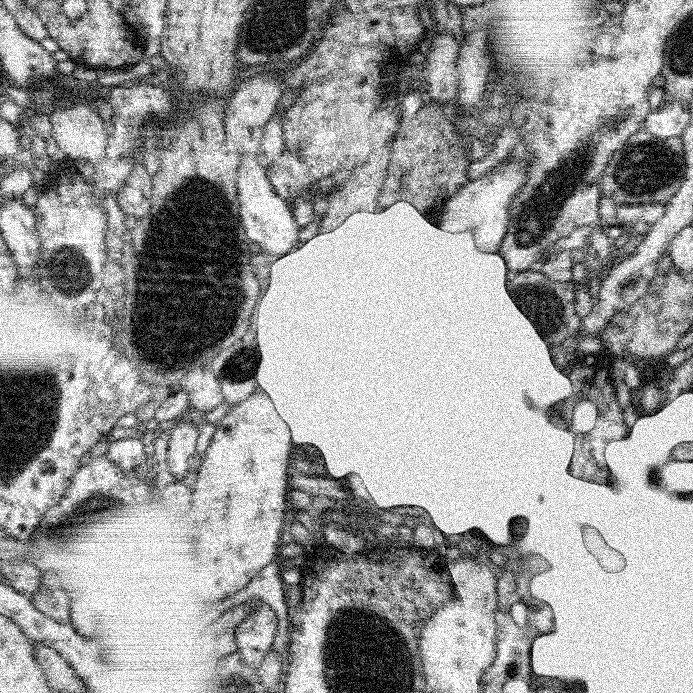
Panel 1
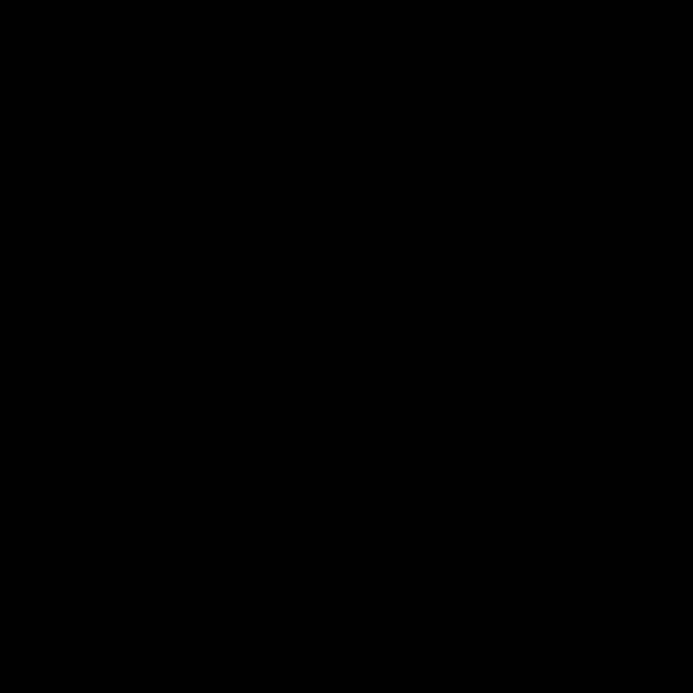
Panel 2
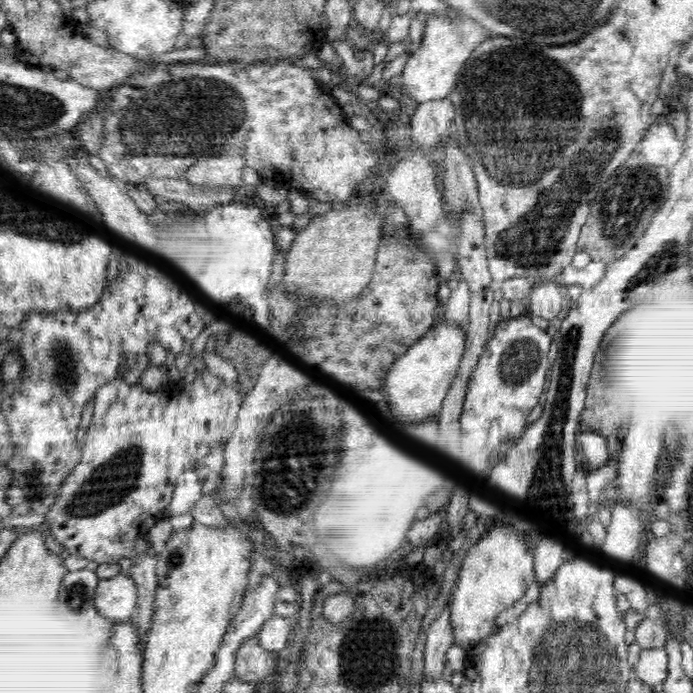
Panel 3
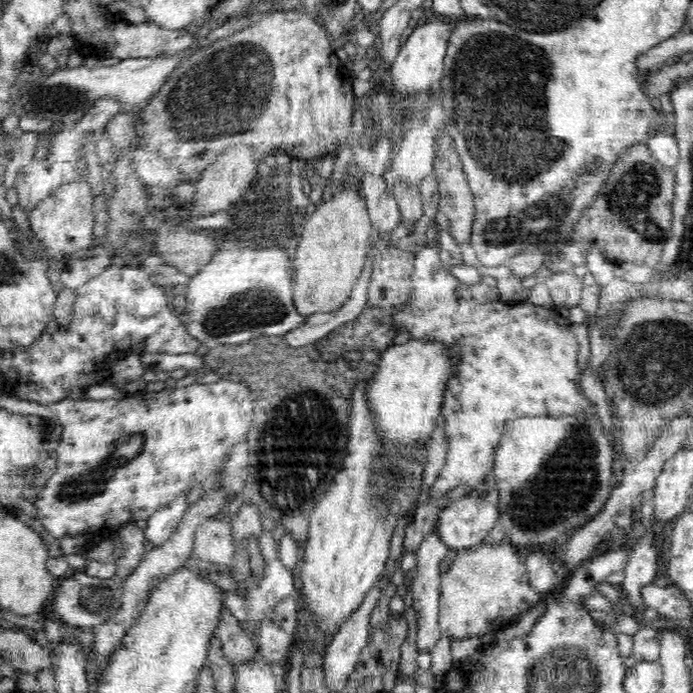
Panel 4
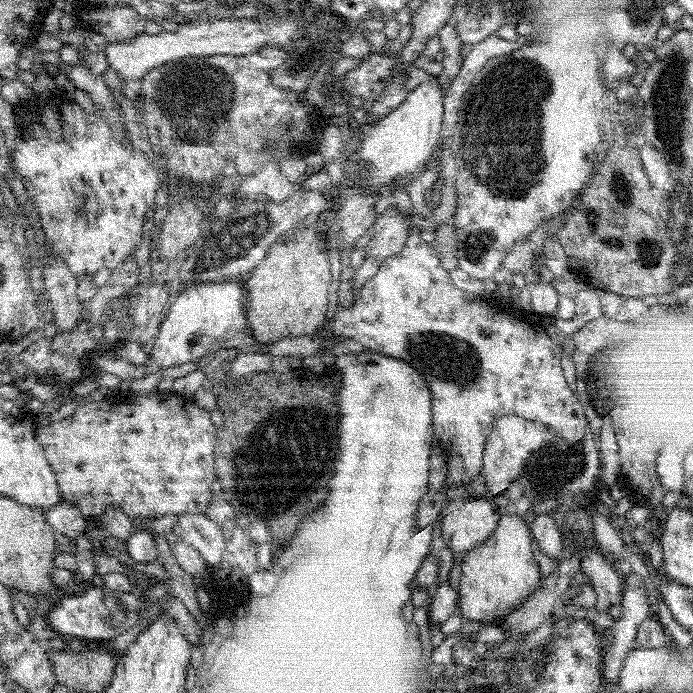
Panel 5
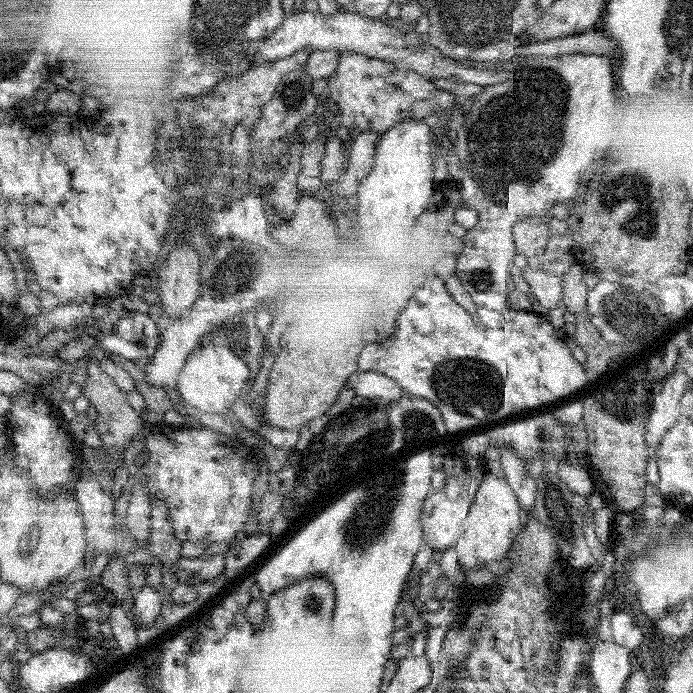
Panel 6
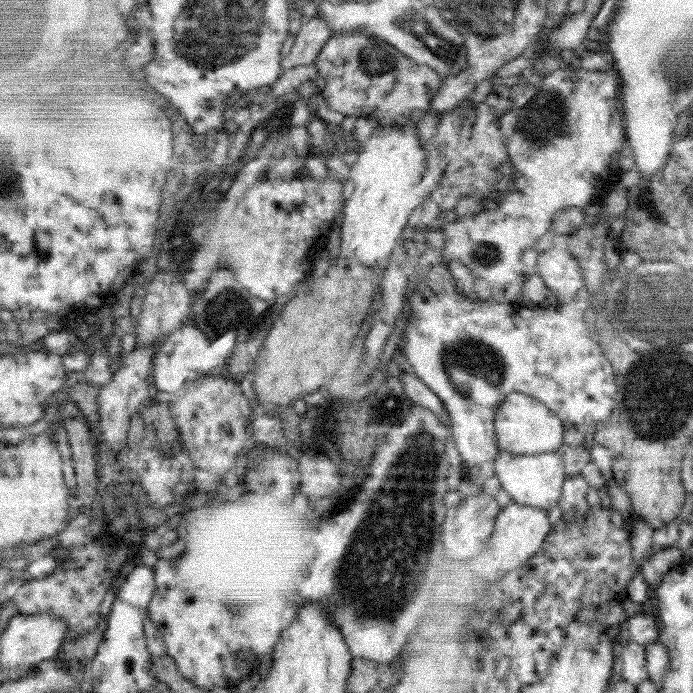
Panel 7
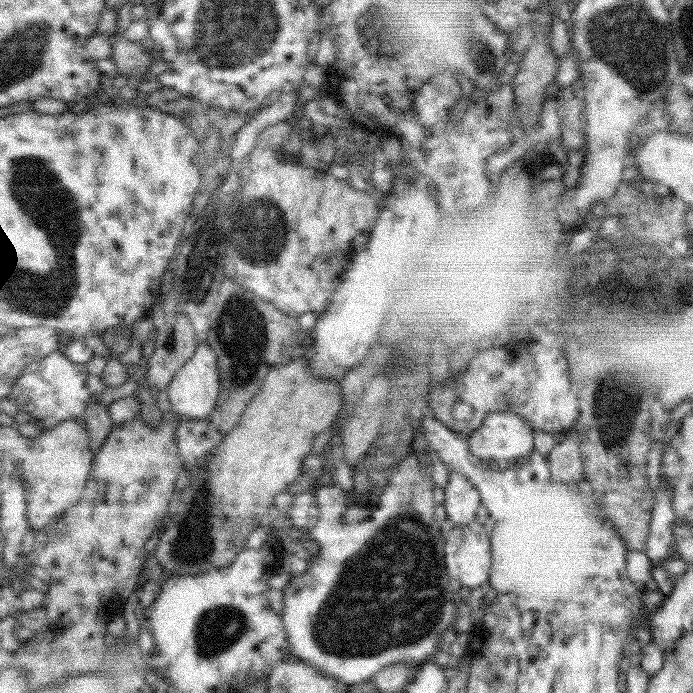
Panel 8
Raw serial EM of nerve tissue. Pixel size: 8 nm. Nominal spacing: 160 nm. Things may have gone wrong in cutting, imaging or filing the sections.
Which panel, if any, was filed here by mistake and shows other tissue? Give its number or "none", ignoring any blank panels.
none

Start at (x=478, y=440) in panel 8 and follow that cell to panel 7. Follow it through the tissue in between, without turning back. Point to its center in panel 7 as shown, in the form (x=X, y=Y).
(x=523, y=426)

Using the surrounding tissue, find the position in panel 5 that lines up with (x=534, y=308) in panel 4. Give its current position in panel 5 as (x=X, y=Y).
(x=518, y=312)

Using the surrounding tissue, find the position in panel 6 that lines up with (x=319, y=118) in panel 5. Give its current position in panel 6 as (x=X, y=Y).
(x=322, y=128)

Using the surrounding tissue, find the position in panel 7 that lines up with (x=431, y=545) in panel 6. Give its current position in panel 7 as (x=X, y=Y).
(x=452, y=555)

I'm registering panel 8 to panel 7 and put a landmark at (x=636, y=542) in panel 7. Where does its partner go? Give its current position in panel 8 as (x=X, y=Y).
(x=624, y=569)

